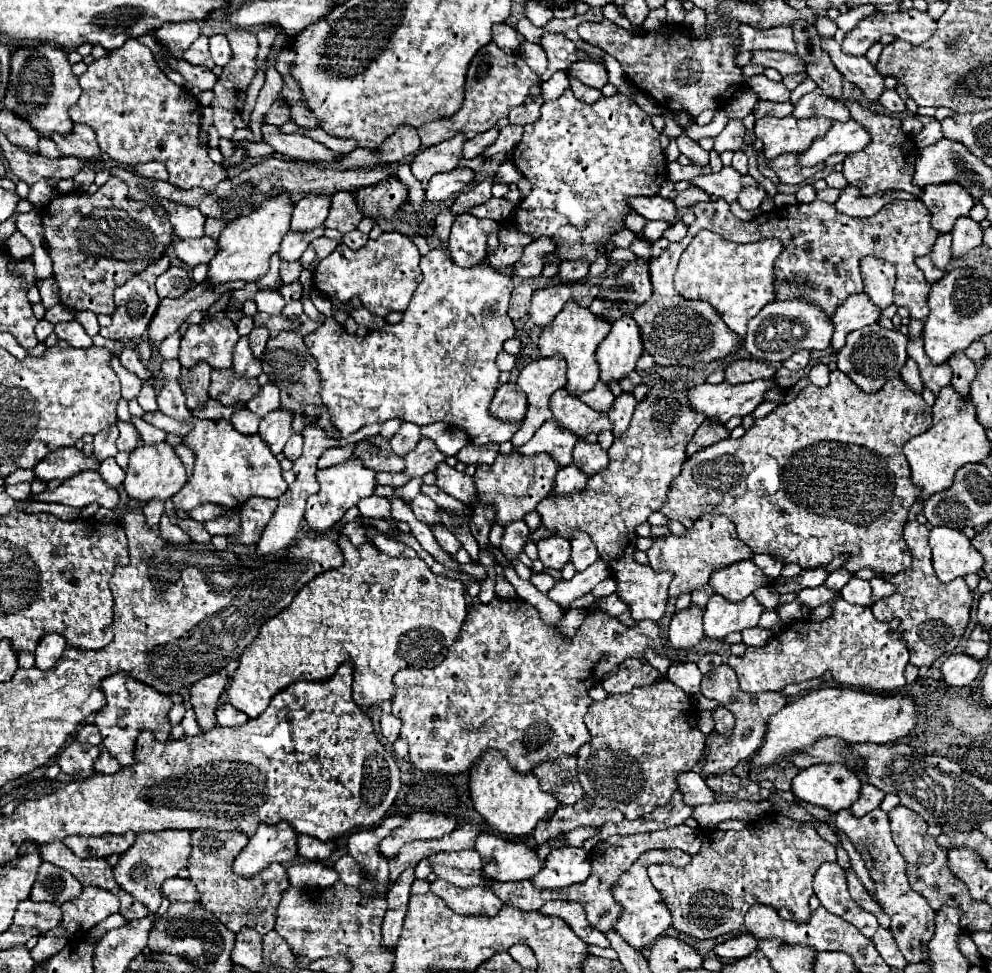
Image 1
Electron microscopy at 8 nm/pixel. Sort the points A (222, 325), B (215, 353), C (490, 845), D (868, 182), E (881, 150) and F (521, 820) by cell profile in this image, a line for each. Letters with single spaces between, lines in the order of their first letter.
A B
C
D E
F

